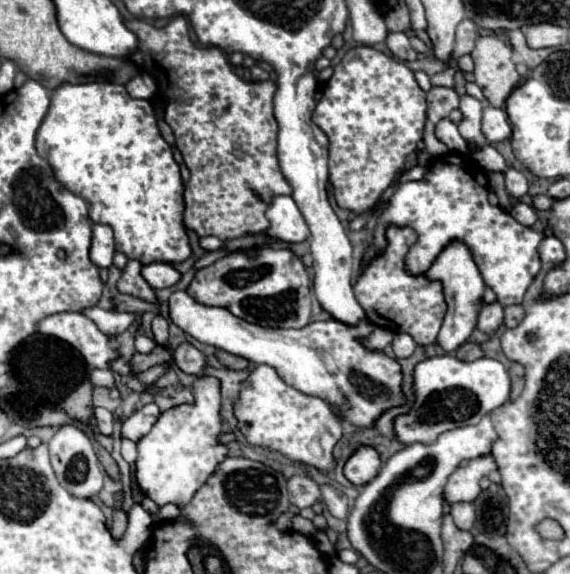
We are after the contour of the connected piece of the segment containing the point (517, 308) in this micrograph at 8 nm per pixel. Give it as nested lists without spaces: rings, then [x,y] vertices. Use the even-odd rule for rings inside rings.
[[[508,305],[504,309],[504,325],[506,327],[516,327],[524,317],[524,307],[522,305]]]

